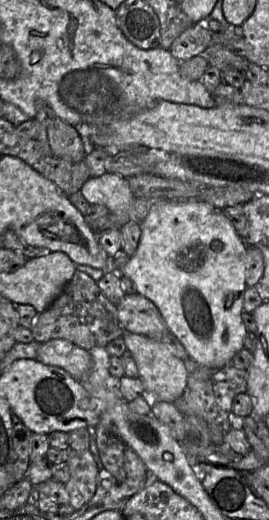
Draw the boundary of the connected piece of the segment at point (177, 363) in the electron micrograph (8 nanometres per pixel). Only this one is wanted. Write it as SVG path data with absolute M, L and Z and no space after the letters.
M125 332L121 338L135 360L139 372L138 377L143 382L146 394L149 394L154 404L158 401L174 403L182 397L189 372L185 362L173 354L169 345L145 335L128 332Z

